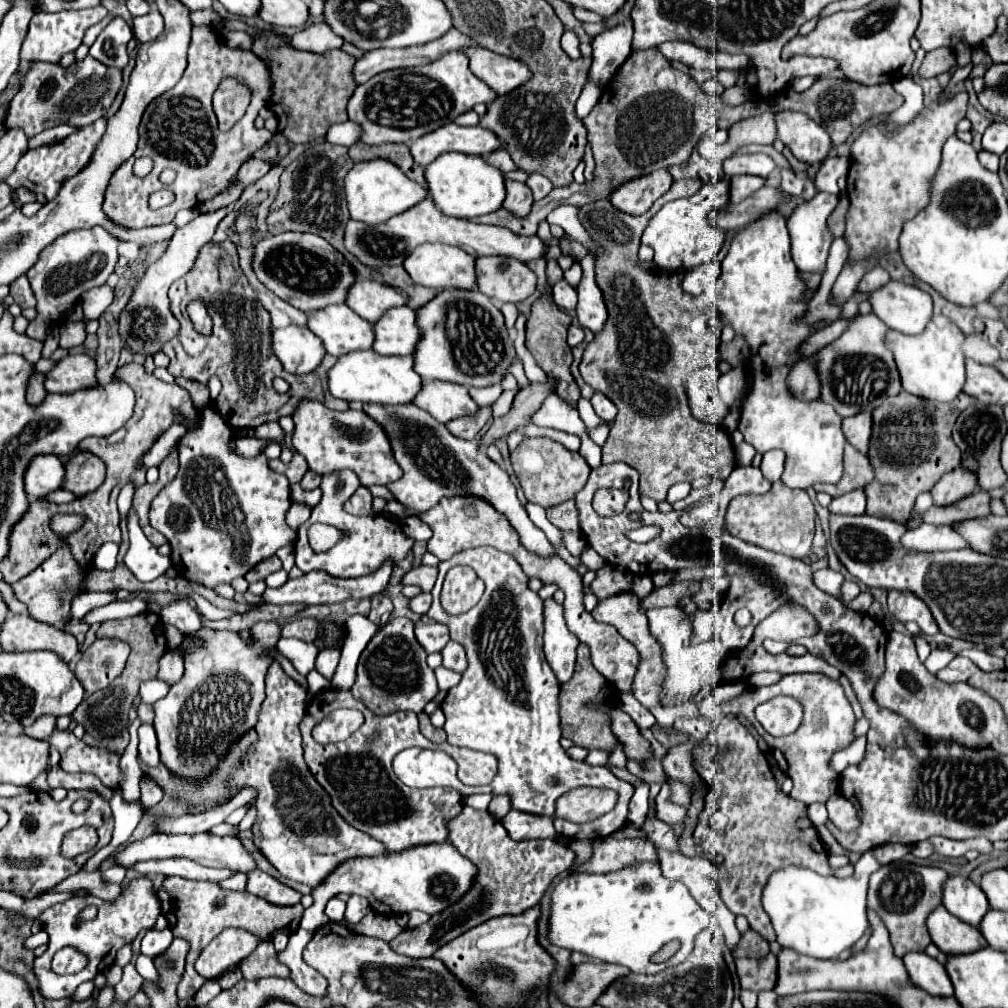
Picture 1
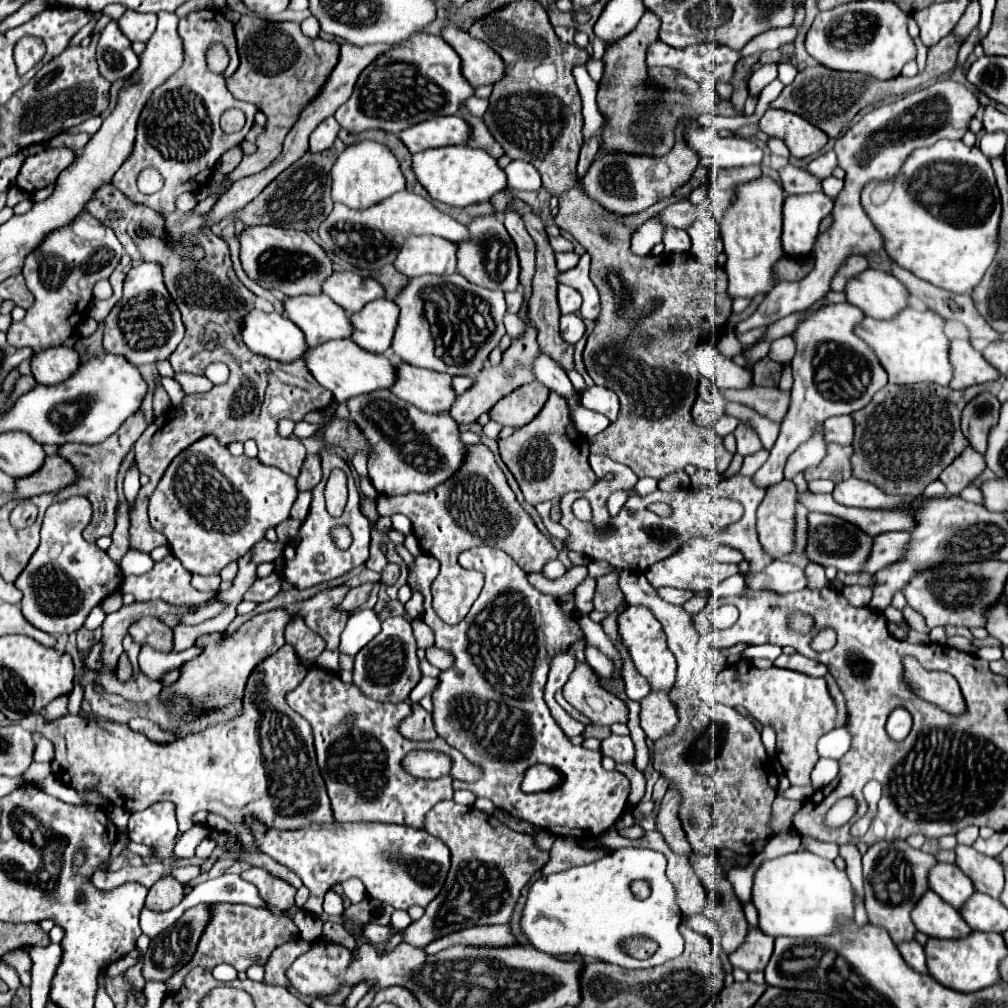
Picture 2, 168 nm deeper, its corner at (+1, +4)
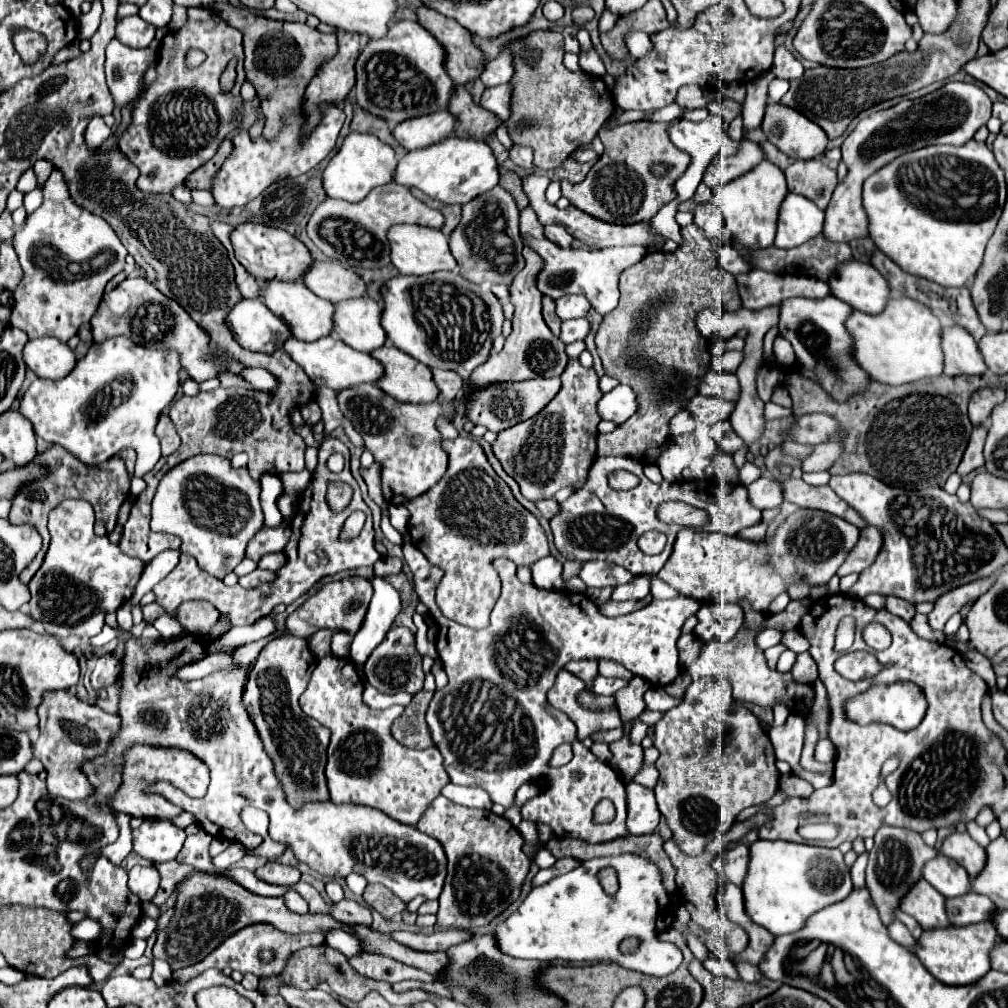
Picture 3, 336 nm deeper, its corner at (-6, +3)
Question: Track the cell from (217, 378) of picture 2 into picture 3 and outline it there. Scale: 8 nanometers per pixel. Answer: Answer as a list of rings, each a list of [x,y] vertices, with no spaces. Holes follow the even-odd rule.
[[[248,367],[248,369],[240,371],[240,377],[256,389],[274,389],[276,387],[276,377],[272,377],[272,373],[264,371],[264,369],[250,369]]]

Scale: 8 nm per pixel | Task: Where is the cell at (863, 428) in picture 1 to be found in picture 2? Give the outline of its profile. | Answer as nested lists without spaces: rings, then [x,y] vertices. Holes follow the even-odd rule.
[[[831,416],[823,422],[825,426],[825,442],[835,442],[841,446],[849,446],[853,442],[853,420],[849,416]]]

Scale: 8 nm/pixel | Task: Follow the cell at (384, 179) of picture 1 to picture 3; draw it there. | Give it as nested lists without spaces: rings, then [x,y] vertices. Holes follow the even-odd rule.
[[[348,135],[340,147],[340,151],[330,159],[328,167],[324,169],[322,181],[328,197],[344,199],[350,203],[362,201],[374,187],[388,185],[394,179],[398,159],[392,147],[386,143],[380,143],[374,135]]]

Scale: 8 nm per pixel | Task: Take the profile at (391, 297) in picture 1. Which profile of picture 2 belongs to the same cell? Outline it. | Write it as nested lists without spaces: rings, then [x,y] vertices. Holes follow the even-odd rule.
[[[333,272],[321,290],[337,302],[347,314],[361,310],[367,302],[383,298],[383,286],[373,278],[361,278],[355,272]]]

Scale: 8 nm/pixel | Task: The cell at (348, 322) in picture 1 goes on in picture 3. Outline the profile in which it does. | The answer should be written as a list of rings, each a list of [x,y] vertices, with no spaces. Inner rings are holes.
[[[270,281],[268,291],[262,293],[262,301],[266,303],[266,307],[270,307],[272,313],[276,313],[280,319],[286,321],[286,325],[290,327],[290,331],[294,333],[296,339],[316,341],[320,337],[334,333],[334,305],[328,303],[326,299],[320,299],[318,295],[314,295],[300,281],[294,281],[294,283]]]

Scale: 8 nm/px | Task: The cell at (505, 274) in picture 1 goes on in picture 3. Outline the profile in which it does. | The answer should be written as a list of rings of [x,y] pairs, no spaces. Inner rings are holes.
[[[502,187],[472,199],[472,203],[462,205],[462,221],[450,235],[450,249],[458,261],[460,275],[472,283],[504,283],[512,285],[514,277],[524,269],[522,257],[522,239],[518,231],[520,211],[514,199]]]

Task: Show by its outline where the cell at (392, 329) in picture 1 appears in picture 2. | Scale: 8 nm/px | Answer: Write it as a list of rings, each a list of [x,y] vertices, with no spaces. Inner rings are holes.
[[[381,298],[367,302],[357,314],[349,316],[349,322],[353,326],[353,334],[349,338],[369,352],[385,354],[393,340],[397,316],[399,310],[391,300]]]

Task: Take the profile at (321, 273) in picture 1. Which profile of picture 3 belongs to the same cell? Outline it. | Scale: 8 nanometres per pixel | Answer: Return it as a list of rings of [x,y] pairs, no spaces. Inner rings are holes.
[[[244,223],[238,225],[230,235],[236,259],[246,267],[246,271],[256,277],[258,281],[298,281],[302,279],[308,269],[314,265],[314,257],[310,249],[290,235],[288,231],[268,227],[262,223]]]

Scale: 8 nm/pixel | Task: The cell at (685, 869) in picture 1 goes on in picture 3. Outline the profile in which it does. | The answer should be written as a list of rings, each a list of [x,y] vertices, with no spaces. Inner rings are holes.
[[[646,765],[636,777],[634,777],[636,783],[648,787],[648,789],[654,789],[656,787],[656,781],[658,781],[658,771],[654,765]]]

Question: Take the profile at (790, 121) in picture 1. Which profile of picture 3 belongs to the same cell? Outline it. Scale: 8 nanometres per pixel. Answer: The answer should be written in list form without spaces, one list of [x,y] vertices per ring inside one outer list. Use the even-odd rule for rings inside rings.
[[[770,103],[762,121],[762,131],[768,141],[792,159],[814,159],[826,151],[828,137],[798,111]]]

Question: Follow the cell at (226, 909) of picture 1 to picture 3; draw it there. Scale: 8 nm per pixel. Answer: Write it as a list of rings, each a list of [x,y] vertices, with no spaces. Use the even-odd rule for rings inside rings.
[[[254,923],[254,925],[248,925],[248,927],[232,933],[220,947],[216,947],[200,963],[196,963],[192,967],[186,967],[186,969],[180,969],[180,971],[174,971],[174,979],[180,981],[180,983],[184,983],[184,981],[190,981],[192,977],[200,975],[202,971],[206,971],[210,967],[216,967],[216,969],[230,967],[230,969],[236,969],[240,973],[254,973],[258,977],[266,977],[266,975],[274,975],[280,969],[284,969],[286,959],[288,959],[288,955],[292,955],[292,951],[298,951],[300,947],[320,945],[320,943],[324,943],[322,933],[298,933],[298,935],[290,935],[290,933],[282,933],[280,929],[276,929],[276,927],[268,925],[268,923]],[[262,951],[272,951],[274,953],[272,961],[264,963],[260,959],[260,953]]]

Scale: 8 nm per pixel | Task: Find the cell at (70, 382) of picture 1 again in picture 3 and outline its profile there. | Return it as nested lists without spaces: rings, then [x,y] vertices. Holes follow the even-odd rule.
[[[52,337],[28,341],[24,347],[24,359],[28,369],[32,369],[42,379],[64,379],[76,367],[74,351]]]

